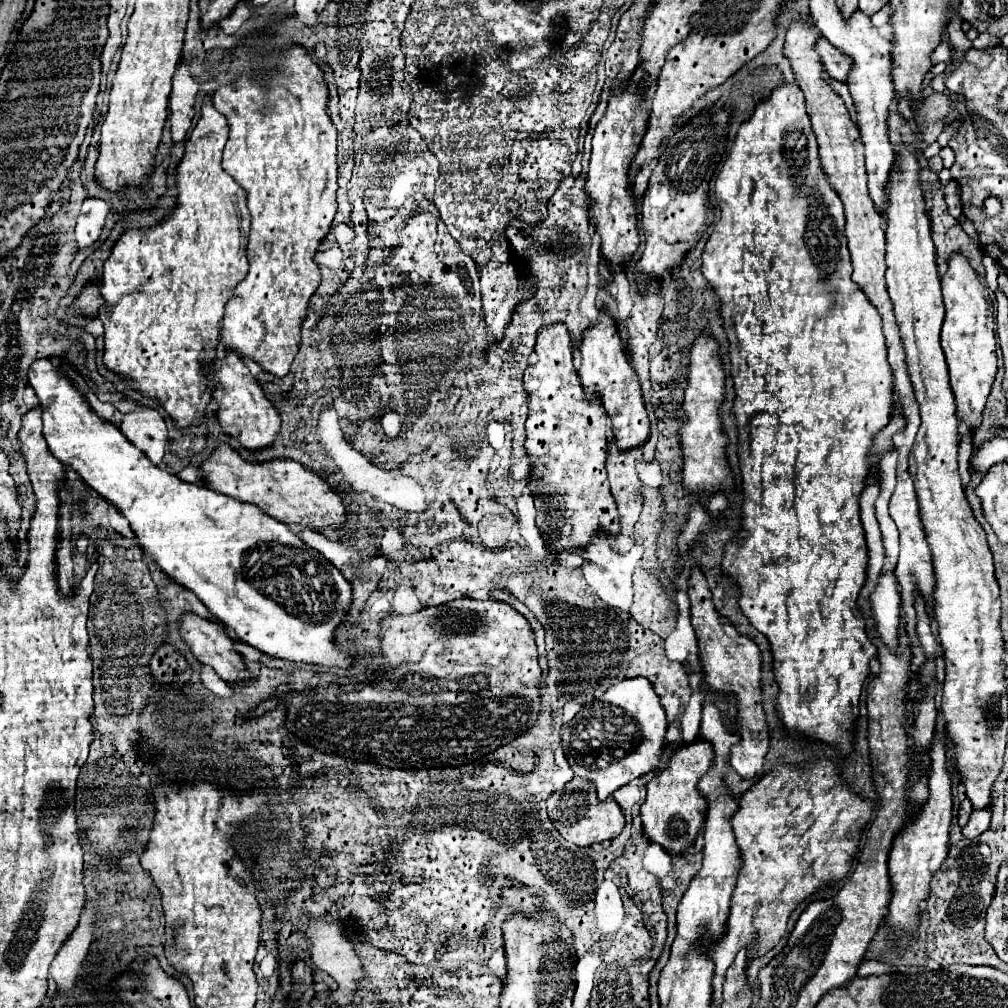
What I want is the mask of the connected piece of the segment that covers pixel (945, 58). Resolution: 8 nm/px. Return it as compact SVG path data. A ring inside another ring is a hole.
M943 40L943 44L939 44L935 48L935 52L933 52L931 58L933 58L933 64L937 64L937 62L949 62L951 60L951 44L947 40Z

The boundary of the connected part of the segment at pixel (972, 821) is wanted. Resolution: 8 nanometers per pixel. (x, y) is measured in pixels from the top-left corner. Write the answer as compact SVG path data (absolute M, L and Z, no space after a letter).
M991 808L973 810L973 814L969 818L969 824L963 828L963 834L967 838L975 838L975 836L979 836L981 832L985 832L989 828L989 822L991 822Z

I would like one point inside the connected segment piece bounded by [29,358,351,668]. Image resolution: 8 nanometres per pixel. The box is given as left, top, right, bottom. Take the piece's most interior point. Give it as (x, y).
(280, 596)

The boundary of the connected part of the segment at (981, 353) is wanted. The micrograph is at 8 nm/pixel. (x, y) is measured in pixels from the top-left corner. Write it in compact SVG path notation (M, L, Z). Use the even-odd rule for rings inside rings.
M953 252L947 266L947 272L941 276L941 290L945 302L941 348L949 366L957 414L973 430L981 422L981 412L985 408L985 400L989 396L997 372L993 304L987 300L985 286L979 282L979 274L973 270L969 260L961 252Z

